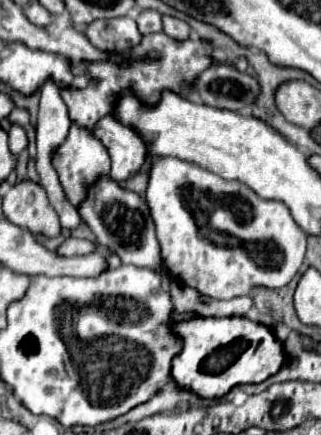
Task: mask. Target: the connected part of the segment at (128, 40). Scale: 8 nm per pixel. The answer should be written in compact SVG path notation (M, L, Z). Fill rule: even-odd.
M133 17L125 19L97 19L85 27L89 43L101 51L125 51L141 41L137 23Z

